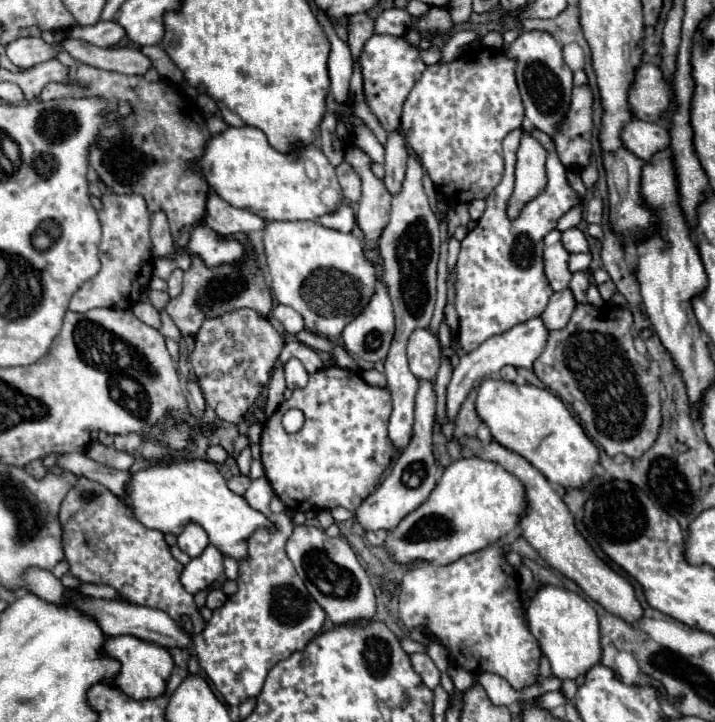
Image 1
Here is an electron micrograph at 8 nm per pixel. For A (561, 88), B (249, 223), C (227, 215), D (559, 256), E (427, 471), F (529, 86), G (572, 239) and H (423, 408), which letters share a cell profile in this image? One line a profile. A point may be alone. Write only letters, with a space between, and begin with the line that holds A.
A F
B C
D
E H
G

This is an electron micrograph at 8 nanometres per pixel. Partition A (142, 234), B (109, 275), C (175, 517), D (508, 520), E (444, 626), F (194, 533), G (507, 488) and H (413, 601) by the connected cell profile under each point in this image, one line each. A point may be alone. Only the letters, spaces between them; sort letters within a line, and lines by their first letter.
A B
C
D G
E H
F

